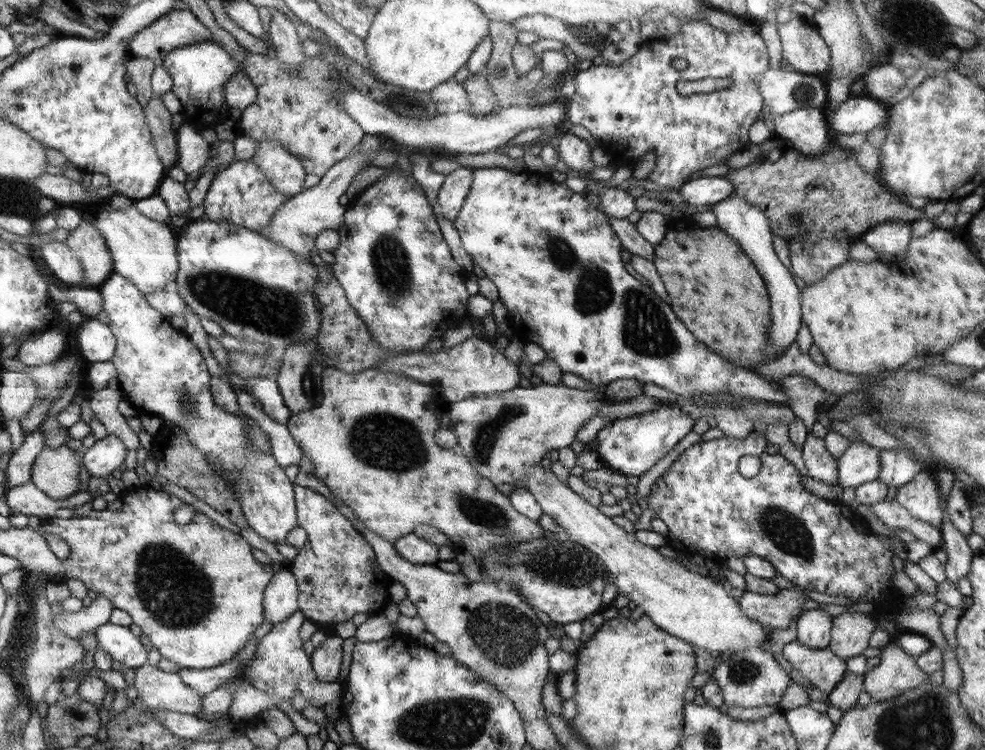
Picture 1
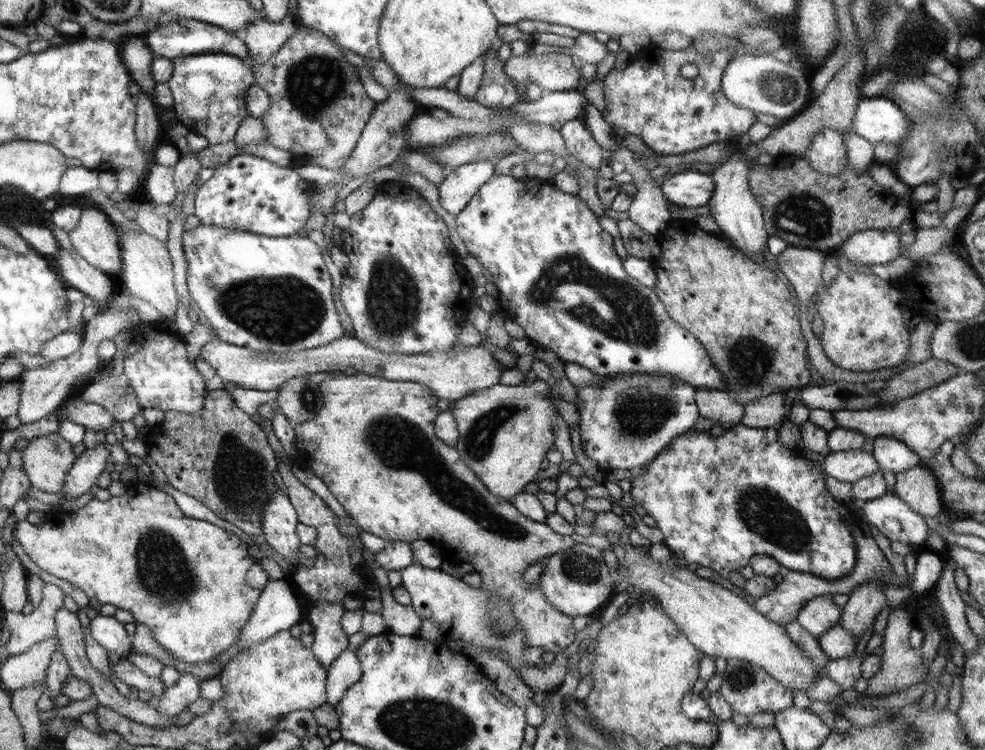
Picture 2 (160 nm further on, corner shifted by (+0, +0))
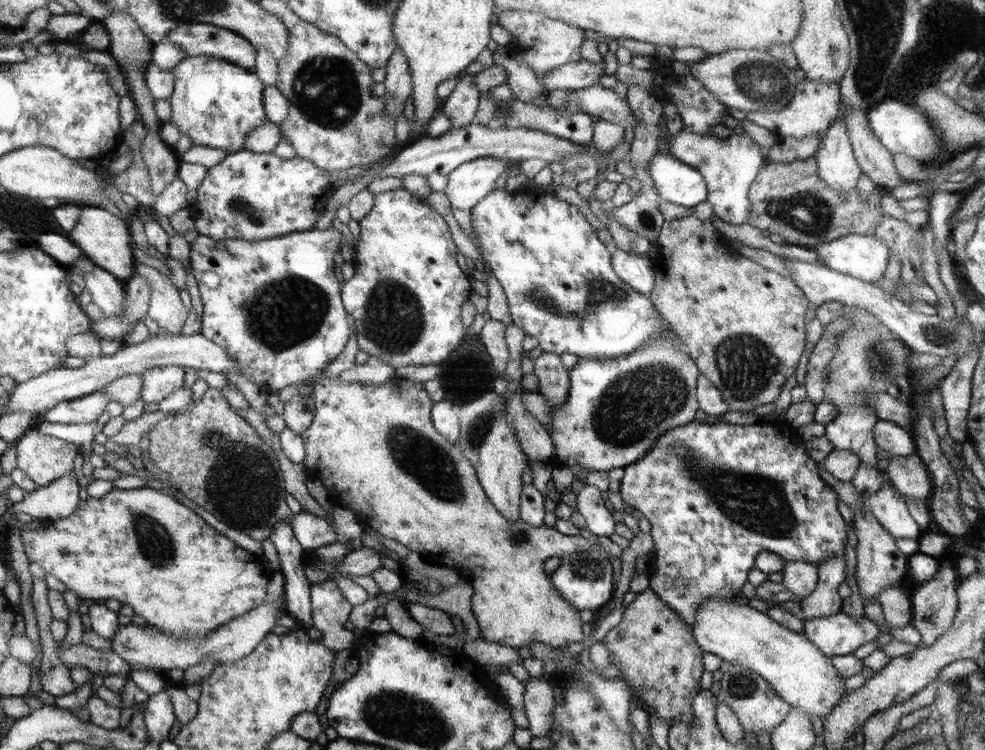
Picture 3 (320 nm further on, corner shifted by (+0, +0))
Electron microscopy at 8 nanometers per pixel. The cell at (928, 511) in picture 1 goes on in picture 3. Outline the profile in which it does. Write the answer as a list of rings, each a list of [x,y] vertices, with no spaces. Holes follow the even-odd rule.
[[[916,453],[890,458],[886,472],[890,483],[902,496],[920,498],[927,504],[932,492],[932,481],[926,465]]]

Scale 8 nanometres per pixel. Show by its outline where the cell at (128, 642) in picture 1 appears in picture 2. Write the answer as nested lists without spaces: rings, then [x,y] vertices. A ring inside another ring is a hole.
[[[98,615],[90,621],[90,635],[108,652],[117,652],[121,658],[126,659],[132,654],[132,640],[124,625],[113,616]]]

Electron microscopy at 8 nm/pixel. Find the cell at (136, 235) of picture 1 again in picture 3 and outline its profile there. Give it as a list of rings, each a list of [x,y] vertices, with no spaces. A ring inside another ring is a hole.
[[[137,260],[136,272],[142,275],[150,285],[149,310],[146,314],[164,328],[169,334],[181,334],[186,322],[186,308],[180,300],[178,288],[169,276],[160,274],[157,269]]]

